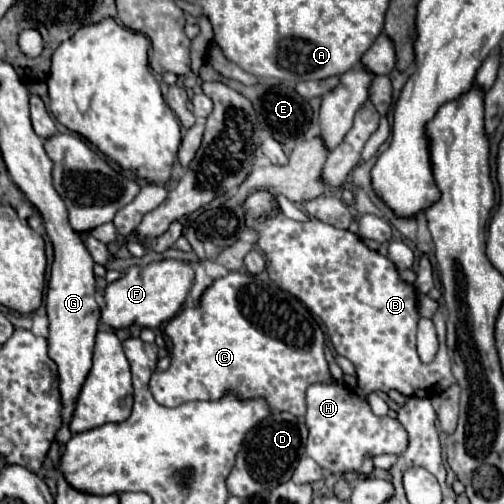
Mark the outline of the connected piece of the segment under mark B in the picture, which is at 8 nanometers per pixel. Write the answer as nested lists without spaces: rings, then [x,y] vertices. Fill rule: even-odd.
[[[258,190],[244,200],[246,226],[256,232],[258,236],[256,246],[270,262],[268,274],[282,290],[296,296],[302,304],[306,304],[311,314],[324,322],[324,326],[328,328],[328,336],[334,344],[334,350],[340,356],[346,356],[350,362],[354,362],[358,386],[366,394],[378,392],[378,390],[380,392],[398,390],[404,396],[432,398],[434,394],[440,394],[442,390],[456,384],[456,378],[450,368],[450,356],[446,358],[446,308],[444,306],[438,306],[438,310],[432,316],[434,326],[438,330],[438,340],[440,340],[438,360],[424,364],[416,354],[416,324],[420,320],[418,294],[412,284],[406,284],[398,276],[394,262],[382,256],[380,252],[366,248],[362,238],[352,234],[350,230],[334,228],[326,222],[318,222],[318,218],[308,218],[306,222],[290,220],[282,214],[282,210],[278,210],[278,214],[272,216],[274,204],[276,204],[276,198],[266,190]]]

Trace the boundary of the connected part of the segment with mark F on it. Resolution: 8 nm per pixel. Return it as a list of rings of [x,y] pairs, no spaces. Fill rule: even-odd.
[[[164,258],[148,266],[132,266],[120,280],[106,286],[106,306],[100,310],[100,320],[112,326],[114,330],[128,328],[134,322],[138,322],[138,326],[142,328],[156,328],[162,322],[174,318],[174,314],[178,314],[178,310],[186,302],[192,282],[194,268],[190,266],[190,262],[184,260]]]

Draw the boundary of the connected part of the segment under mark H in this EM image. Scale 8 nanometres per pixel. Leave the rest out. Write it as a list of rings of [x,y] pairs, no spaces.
[[[316,382],[306,390],[306,426],[310,430],[306,454],[314,458],[324,470],[332,474],[344,474],[360,470],[366,456],[402,454],[406,450],[406,430],[390,416],[376,416],[368,404],[354,396],[340,382]]]

